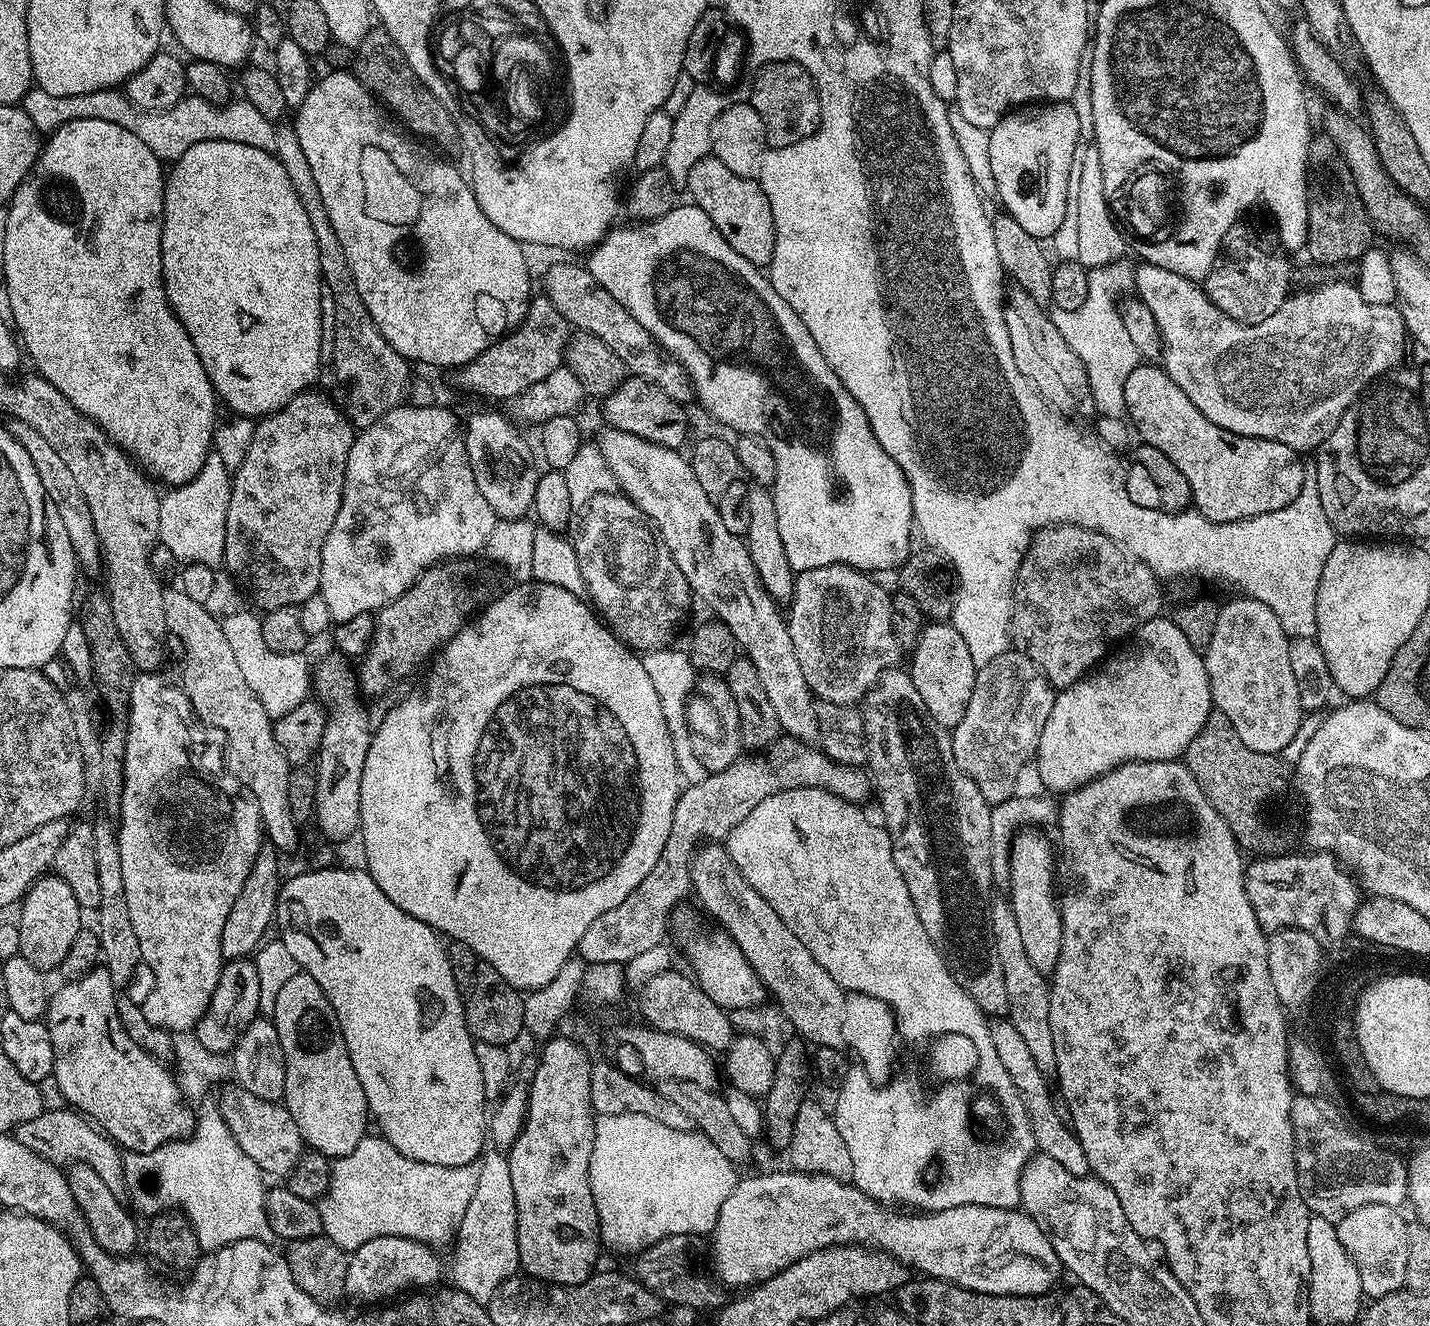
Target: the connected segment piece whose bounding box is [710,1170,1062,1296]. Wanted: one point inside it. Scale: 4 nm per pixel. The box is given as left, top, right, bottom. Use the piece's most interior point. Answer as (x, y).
(769, 1222)

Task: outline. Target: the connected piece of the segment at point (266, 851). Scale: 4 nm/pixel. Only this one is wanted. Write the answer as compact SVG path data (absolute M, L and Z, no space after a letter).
M266 844L260 849L251 872L246 876L242 891L234 898L234 907L226 918L226 926L222 926L222 954L225 961L242 960L251 957L269 935L276 914L276 899L280 893L282 875L278 864L279 855L273 846Z

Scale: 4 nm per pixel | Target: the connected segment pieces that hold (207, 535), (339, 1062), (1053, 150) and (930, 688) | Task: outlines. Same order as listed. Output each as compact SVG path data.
M209 454L206 462L202 462L202 470L193 480L185 484L169 487L161 495L160 509L158 510L158 530L160 531L159 543L176 560L184 560L185 565L204 564L213 570L219 569L224 562L224 547L226 546L226 510L230 506L232 493L233 473L214 454Z
M298 970L294 978L290 978L282 990L278 990L278 1002L274 1002L274 1014L270 1019L276 1025L284 1051L286 1090L282 1103L290 1110L294 1122L298 1122L298 1132L302 1134L305 1145L311 1151L321 1152L329 1158L350 1154L350 1150L354 1150L354 1146L358 1146L369 1131L370 1113L366 1094L362 1094L362 1082L358 1082L358 1074L354 1074L354 1062L350 1062L346 1038L342 1038L334 1006L330 1006L326 994L322 994L322 986Z
M1054 100L1051 102L1033 102L1023 106L1017 106L1004 113L1004 117L998 121L993 128L987 133L988 136L988 172L992 175L992 180L996 183L996 192L1000 195L1000 200L1004 203L1003 211L1026 230L1035 240L1041 242L1047 241L1047 236L1052 236L1064 224L1064 215L1067 217L1070 212L1070 197L1068 187L1070 186L1070 174L1068 172L1068 161L1076 152L1076 147L1080 145L1082 139L1082 129L1080 127L1079 115L1076 113L1076 105L1067 100Z
M930 622L920 632L910 656L912 656L912 662L910 666L908 665L908 673L914 682L915 689L922 697L927 712L940 727L949 730L955 728L969 706L978 671L978 666L973 662L966 642L951 623Z

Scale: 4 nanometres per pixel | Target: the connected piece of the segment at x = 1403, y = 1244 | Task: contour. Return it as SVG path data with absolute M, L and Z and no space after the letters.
M1358 1206L1358 1210L1346 1214L1336 1224L1342 1246L1346 1246L1350 1258L1354 1258L1358 1266L1358 1274L1362 1274L1365 1297L1385 1296L1405 1287L1410 1228L1408 1230L1402 1213L1400 1208L1390 1206Z

